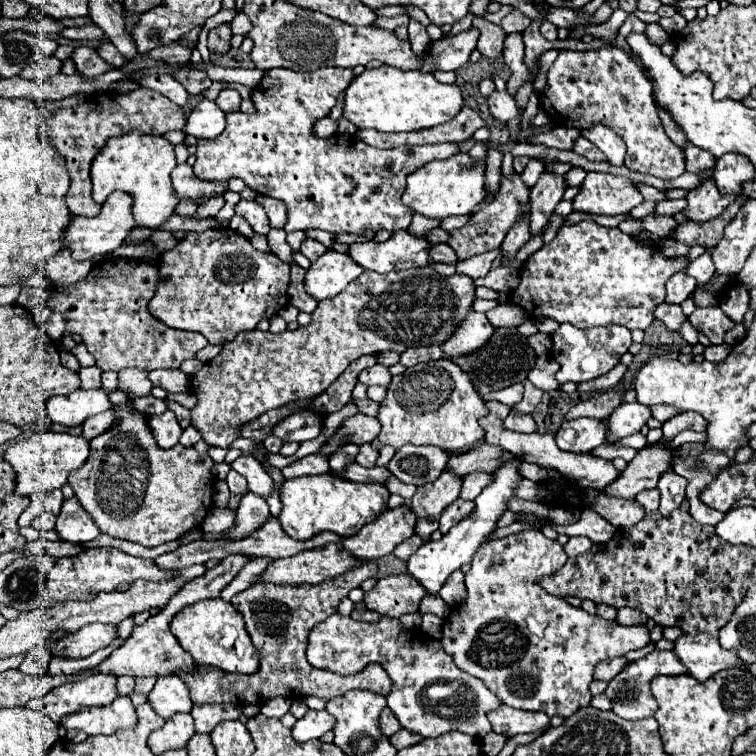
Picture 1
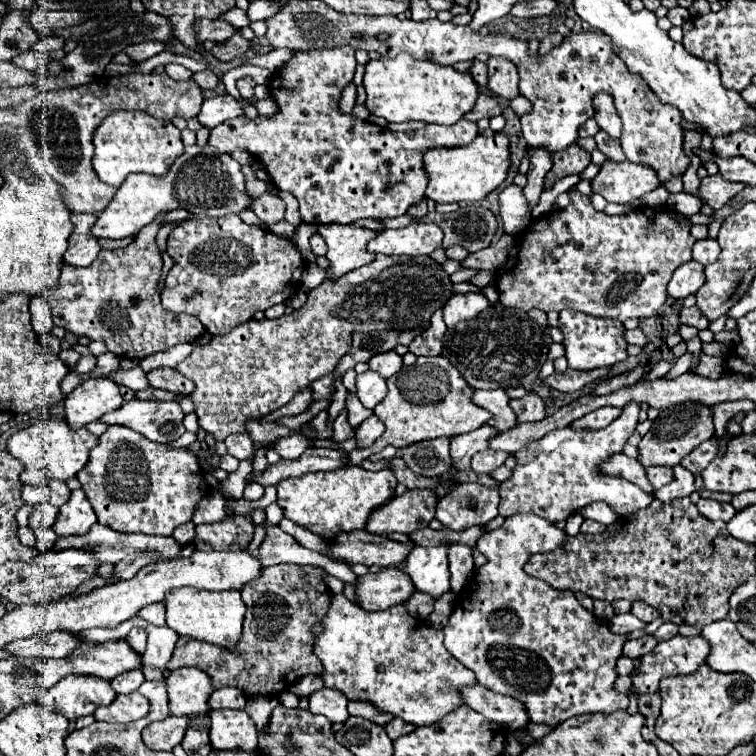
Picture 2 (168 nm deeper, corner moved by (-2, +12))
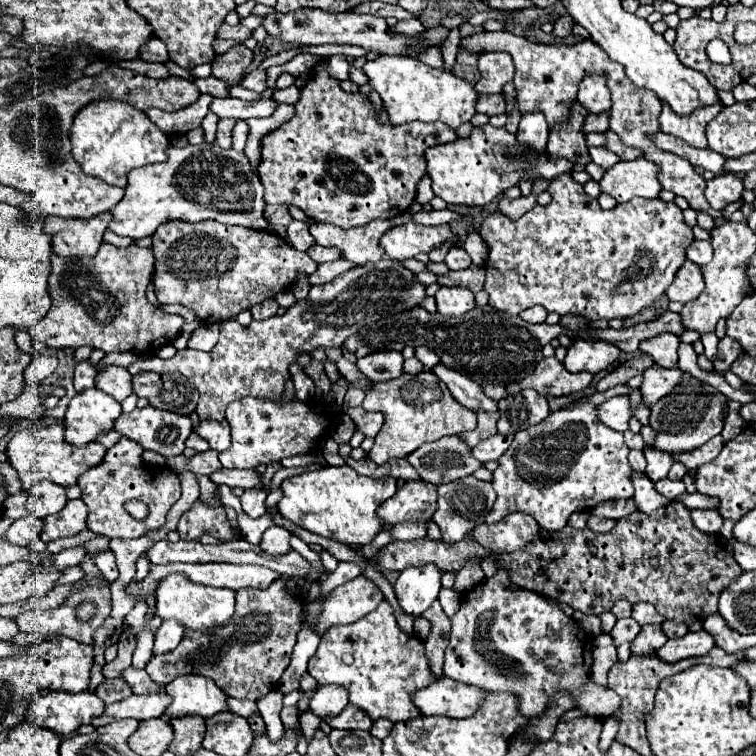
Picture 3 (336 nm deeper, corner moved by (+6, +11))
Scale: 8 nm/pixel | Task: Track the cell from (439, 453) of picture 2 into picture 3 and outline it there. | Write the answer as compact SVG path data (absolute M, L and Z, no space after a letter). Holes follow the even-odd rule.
M458 435L422 445L406 459L416 467L418 475L432 485L456 481L482 467L482 463L472 457L472 449Z

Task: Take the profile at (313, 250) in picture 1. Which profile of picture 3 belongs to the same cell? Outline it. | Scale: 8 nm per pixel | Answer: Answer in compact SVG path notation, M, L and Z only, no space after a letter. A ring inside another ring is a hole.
M314 245L308 249L308 255L320 265L326 261L336 261L340 259L340 251L336 247L322 247L322 245Z

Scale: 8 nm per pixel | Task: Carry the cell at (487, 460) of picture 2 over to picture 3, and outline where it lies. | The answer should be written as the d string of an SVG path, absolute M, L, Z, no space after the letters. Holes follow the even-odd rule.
M494 435L494 437L488 437L486 441L480 441L474 449L472 449L472 455L486 463L486 461L496 461L500 455L504 455L504 451L510 447L514 435Z

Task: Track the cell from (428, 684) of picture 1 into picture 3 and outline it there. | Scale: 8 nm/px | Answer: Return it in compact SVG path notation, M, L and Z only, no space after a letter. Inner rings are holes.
M382 601L372 613L356 623L330 629L308 663L308 673L318 681L318 685L334 683L348 689L350 703L366 711L372 721L386 717L394 723L420 715L410 701L410 693L436 681L424 655L424 643L418 637L400 631L394 609L388 601Z

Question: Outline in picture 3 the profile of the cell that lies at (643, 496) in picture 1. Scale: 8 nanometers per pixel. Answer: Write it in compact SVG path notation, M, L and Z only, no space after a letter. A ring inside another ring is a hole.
M646 445L644 447L644 455L646 455L646 461L648 461L648 467L646 467L646 475L652 479L652 481L660 481L668 475L674 459L670 453L664 453L660 449L656 449L654 445Z

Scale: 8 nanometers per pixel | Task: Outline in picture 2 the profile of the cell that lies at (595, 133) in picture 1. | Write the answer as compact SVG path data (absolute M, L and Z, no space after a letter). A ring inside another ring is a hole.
M596 94L594 96L594 120L598 126L610 136L610 138L620 138L622 134L622 120L614 108L614 102L608 94Z

